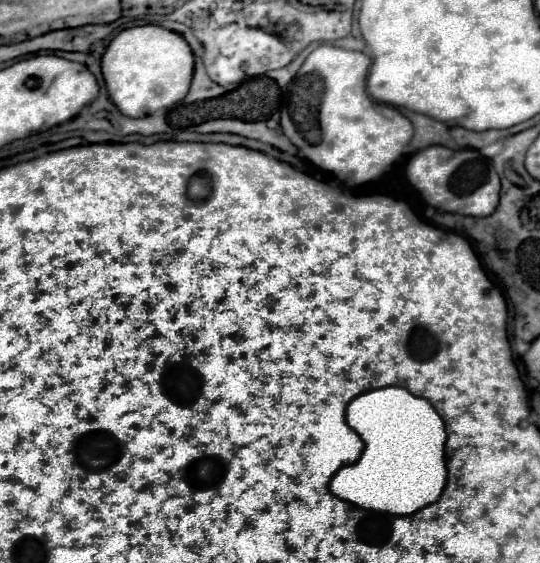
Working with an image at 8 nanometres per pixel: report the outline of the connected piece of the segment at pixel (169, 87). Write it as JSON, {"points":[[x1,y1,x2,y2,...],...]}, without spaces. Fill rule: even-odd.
{"points":[[137,26,121,30,101,58,101,72,111,102,129,118,143,118,169,108,185,98,193,76,193,52,189,44,161,26]]}

